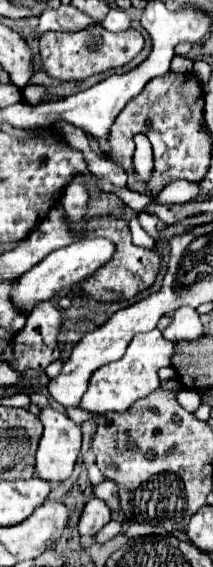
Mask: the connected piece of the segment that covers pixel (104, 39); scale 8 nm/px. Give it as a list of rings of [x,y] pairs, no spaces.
[[[93,24],[79,32],[45,32],[39,38],[39,56],[43,70],[57,80],[85,80],[93,74],[123,66],[131,62],[143,48],[143,36],[129,28],[123,32],[109,32]]]

